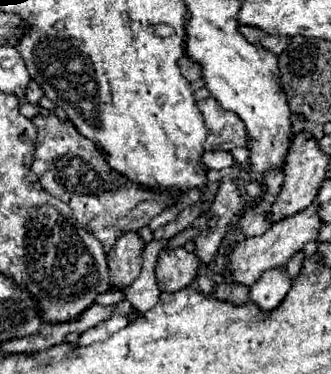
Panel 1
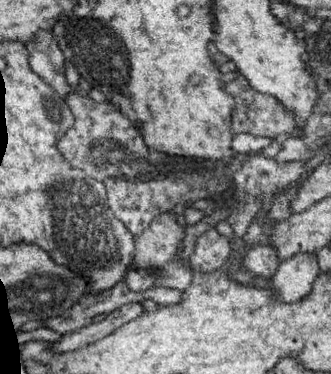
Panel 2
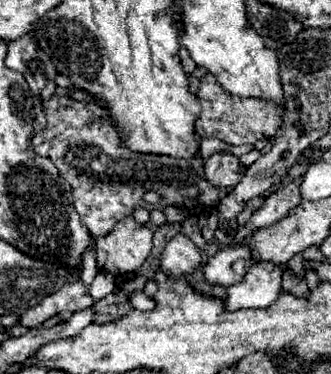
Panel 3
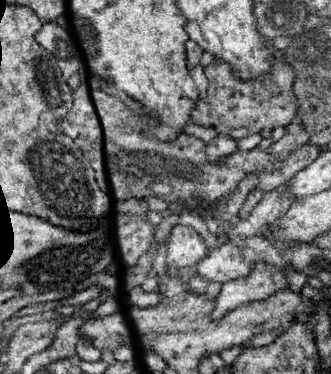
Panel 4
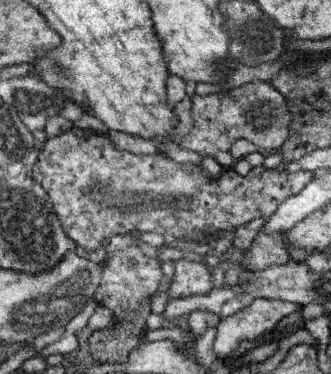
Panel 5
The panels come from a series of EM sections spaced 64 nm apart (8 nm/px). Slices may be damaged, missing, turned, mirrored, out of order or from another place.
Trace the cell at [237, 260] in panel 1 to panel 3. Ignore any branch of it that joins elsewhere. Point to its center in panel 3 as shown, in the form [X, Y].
[310, 223]

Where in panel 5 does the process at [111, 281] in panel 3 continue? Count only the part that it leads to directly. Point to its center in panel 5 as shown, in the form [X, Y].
[104, 315]

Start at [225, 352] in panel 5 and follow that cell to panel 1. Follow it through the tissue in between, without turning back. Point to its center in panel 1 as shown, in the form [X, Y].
[272, 289]

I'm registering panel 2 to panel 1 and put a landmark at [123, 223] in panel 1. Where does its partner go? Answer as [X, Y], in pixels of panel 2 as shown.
[154, 204]

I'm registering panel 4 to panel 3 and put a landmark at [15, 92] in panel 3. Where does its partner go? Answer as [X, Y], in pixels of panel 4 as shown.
[45, 74]

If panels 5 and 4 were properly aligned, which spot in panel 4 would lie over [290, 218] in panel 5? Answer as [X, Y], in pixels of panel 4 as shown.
[293, 193]

